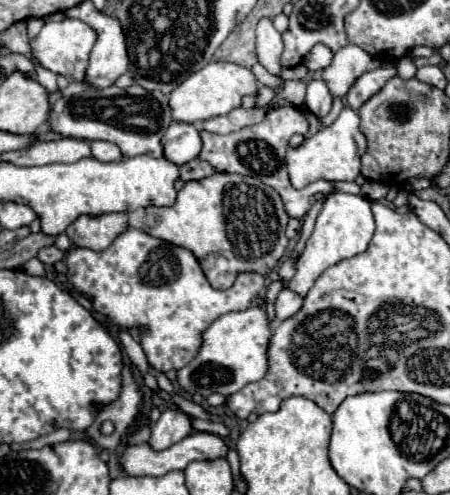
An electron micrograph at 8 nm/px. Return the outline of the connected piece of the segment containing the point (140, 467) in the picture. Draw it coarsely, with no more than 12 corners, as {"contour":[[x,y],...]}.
{"contour":[[194,431],[164,451],[130,445],[120,459],[132,477],[184,471],[190,461],[224,459],[228,445]]}

